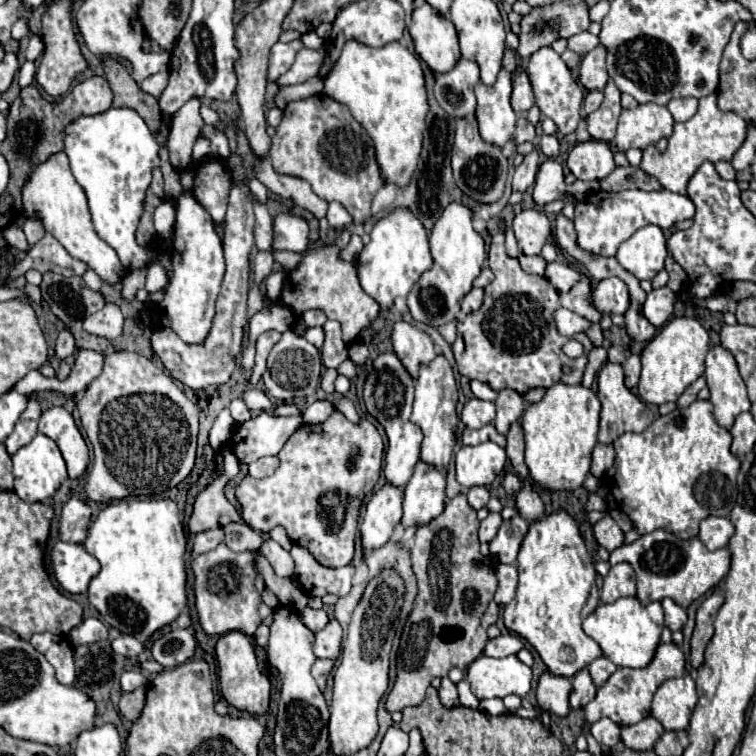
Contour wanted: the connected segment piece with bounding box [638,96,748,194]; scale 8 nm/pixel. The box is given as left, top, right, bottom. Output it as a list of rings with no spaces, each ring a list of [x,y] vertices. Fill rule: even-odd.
[[[706,96],[698,100],[698,112],[674,126],[674,134],[668,138],[668,148],[664,154],[658,154],[654,146],[644,150],[640,170],[654,176],[666,190],[686,194],[686,182],[698,170],[704,160],[718,162],[718,160],[732,160],[734,152],[742,146],[746,138],[746,120],[734,112],[722,112],[716,104],[716,96]]]

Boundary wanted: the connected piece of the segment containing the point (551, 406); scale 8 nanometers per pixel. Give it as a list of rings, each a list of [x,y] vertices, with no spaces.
[[[556,382],[546,390],[540,402],[526,408],[522,428],[526,436],[526,464],[530,478],[548,490],[576,490],[584,484],[590,472],[592,450],[596,446],[596,432],[602,404],[592,388],[582,384],[570,386]]]

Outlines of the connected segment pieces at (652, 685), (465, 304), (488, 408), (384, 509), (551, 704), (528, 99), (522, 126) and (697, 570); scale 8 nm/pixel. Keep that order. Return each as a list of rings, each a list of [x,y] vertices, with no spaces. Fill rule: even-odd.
[[[674,642],[660,644],[654,658],[652,658],[652,662],[646,668],[636,668],[636,670],[634,668],[618,668],[608,678],[608,682],[598,688],[596,698],[582,708],[586,720],[590,724],[594,724],[596,720],[608,716],[620,726],[630,726],[630,724],[640,722],[642,718],[646,718],[650,714],[650,704],[652,704],[652,696],[654,696],[656,688],[668,678],[682,676],[684,674],[684,664],[686,664],[686,658],[684,658],[682,650],[678,650],[678,646]]]
[[[472,288],[470,294],[466,294],[466,298],[462,300],[462,312],[474,312],[482,306],[482,298],[484,298],[484,290],[482,288]]]
[[[470,398],[464,404],[464,410],[462,410],[460,418],[468,428],[482,428],[482,426],[486,426],[494,420],[494,414],[496,414],[494,402],[486,402],[486,400],[480,400],[480,398]]]
[[[384,484],[372,494],[360,528],[364,552],[376,550],[390,540],[394,526],[402,518],[402,496],[402,488],[390,484]]]
[[[546,670],[538,682],[538,704],[540,704],[540,708],[554,712],[558,716],[566,716],[570,710],[570,704],[568,704],[570,690],[572,690],[570,678],[556,676],[556,674],[550,674]]]
[[[520,72],[514,76],[512,80],[514,90],[512,90],[512,108],[518,110],[530,110],[534,106],[534,94],[532,94],[532,86],[528,80],[526,72]]]
[[[518,120],[514,140],[516,140],[518,144],[522,144],[522,142],[532,142],[532,140],[534,140],[534,136],[536,136],[534,126],[532,126],[528,120]]]
[[[654,530],[652,534],[640,536],[632,544],[624,544],[610,552],[610,564],[628,562],[636,570],[638,600],[646,606],[650,602],[660,602],[662,598],[672,598],[682,608],[688,608],[696,598],[704,596],[712,586],[716,586],[730,572],[730,552],[728,548],[718,548],[714,552],[706,550],[700,538],[680,540],[666,530]]]

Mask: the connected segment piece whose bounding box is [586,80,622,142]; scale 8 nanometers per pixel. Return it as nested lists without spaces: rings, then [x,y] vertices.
[[[608,80],[606,88],[604,88],[602,106],[586,118],[588,132],[592,134],[592,138],[602,140],[602,142],[612,142],[616,136],[616,124],[618,124],[620,112],[622,112],[620,90],[614,86],[612,80]]]

